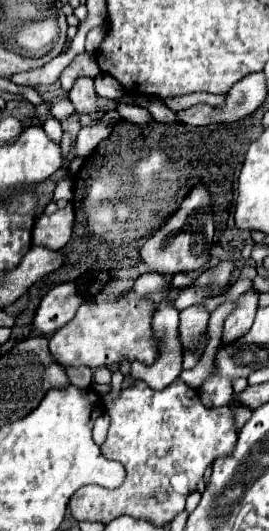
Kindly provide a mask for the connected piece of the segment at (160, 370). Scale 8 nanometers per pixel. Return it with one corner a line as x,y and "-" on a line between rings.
166,295
152,319
152,331
158,341
158,357
152,365
138,361
130,363
130,377
150,383
152,389
162,389
172,383
182,371
182,343
178,335
178,311
168,305
176,295

